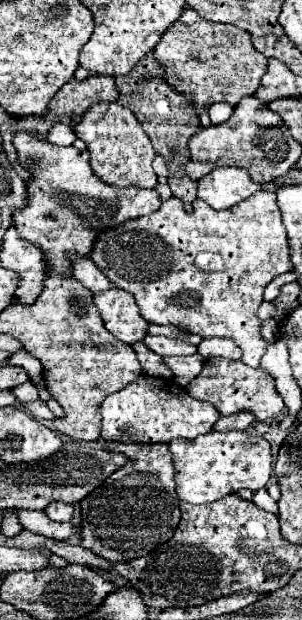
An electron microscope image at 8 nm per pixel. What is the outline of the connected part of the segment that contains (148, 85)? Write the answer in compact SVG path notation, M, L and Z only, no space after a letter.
M146 54L144 60L140 60L132 72L126 76L116 76L116 88L120 92L118 102L134 112L142 128L148 132L154 150L164 156L168 164L168 186L176 198L182 202L194 202L196 200L196 182L186 176L186 162L190 160L186 152L186 142L202 128L200 120L194 112L194 106L190 100L186 100L182 94L172 92L172 88L162 80L162 68L158 68L158 62L152 58L152 54Z

